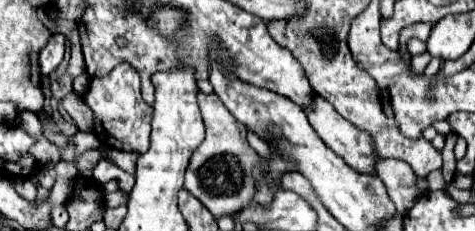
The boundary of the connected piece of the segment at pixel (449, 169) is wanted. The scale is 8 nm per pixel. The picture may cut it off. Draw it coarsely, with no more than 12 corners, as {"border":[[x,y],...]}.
{"border":[[447,135],[443,147],[443,177],[447,183],[455,177],[453,145],[457,135]]}

